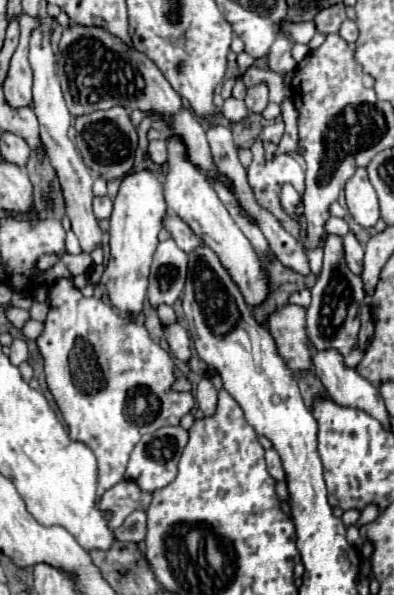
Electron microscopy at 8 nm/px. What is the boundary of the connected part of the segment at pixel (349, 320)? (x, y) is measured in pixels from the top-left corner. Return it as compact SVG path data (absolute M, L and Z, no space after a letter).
M335 234L327 238L325 244L325 258L323 258L323 270L317 280L317 284L311 290L313 298L307 308L307 330L309 330L309 340L317 350L331 350L335 348L341 356L347 356L355 342L357 342L357 332L359 332L359 312L363 306L363 286L361 278L353 274L343 258L343 240Z

